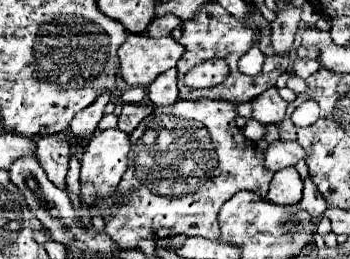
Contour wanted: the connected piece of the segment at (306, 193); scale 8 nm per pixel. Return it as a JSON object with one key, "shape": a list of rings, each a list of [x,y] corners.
{"shape":[[[311,177],[305,179],[305,189],[303,189],[303,199],[299,201],[299,207],[311,215],[311,221],[319,219],[323,211],[327,209],[327,203],[323,203],[323,197],[317,193],[317,187],[313,185]]]}

